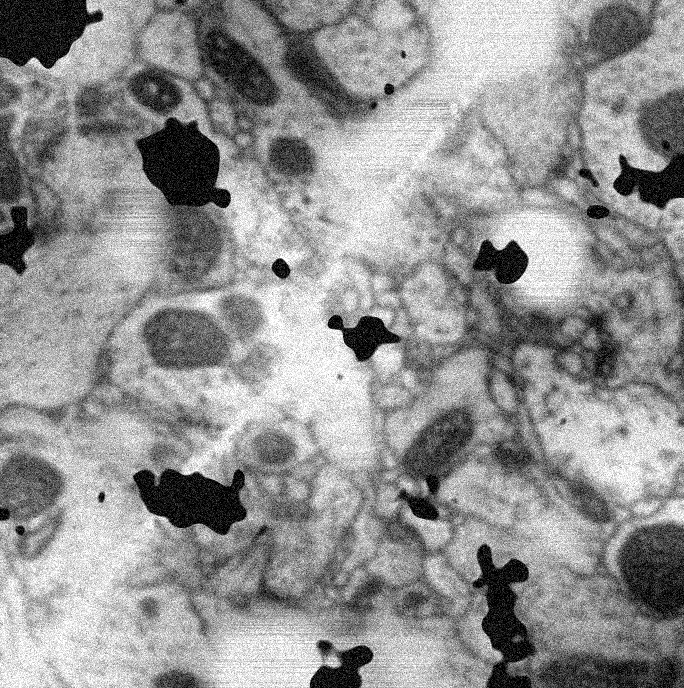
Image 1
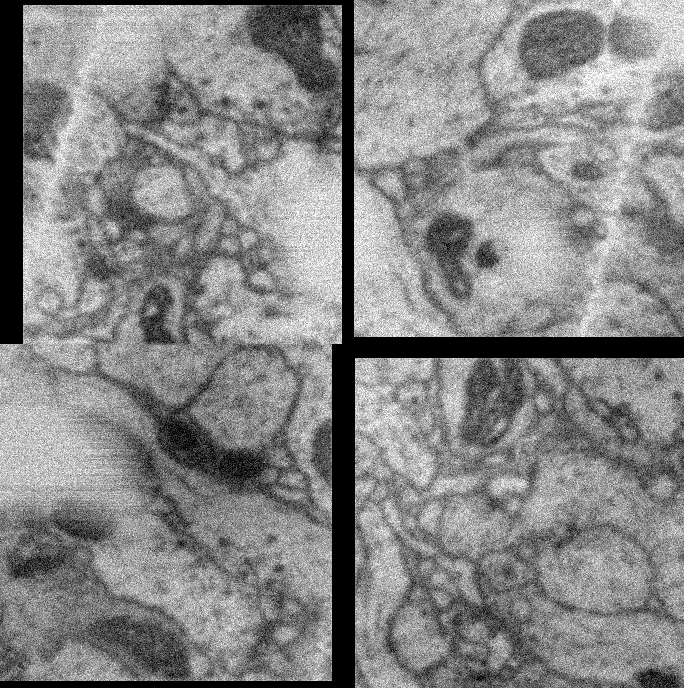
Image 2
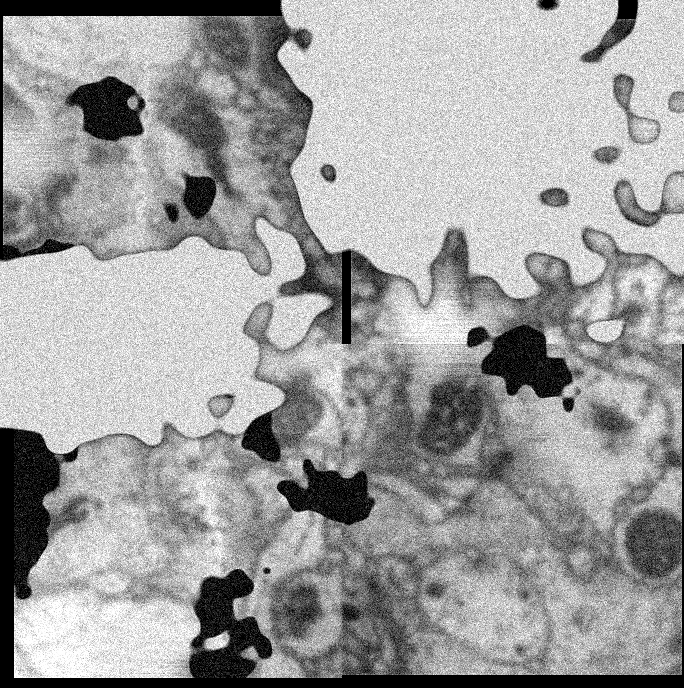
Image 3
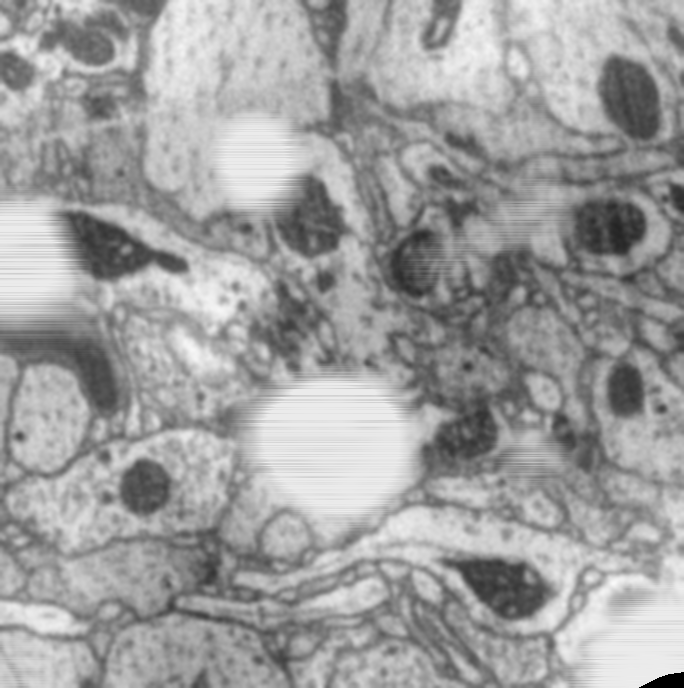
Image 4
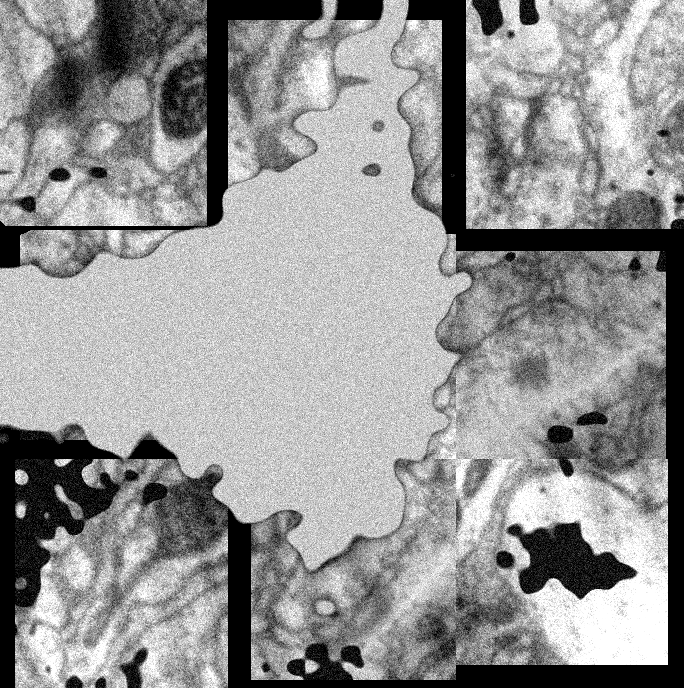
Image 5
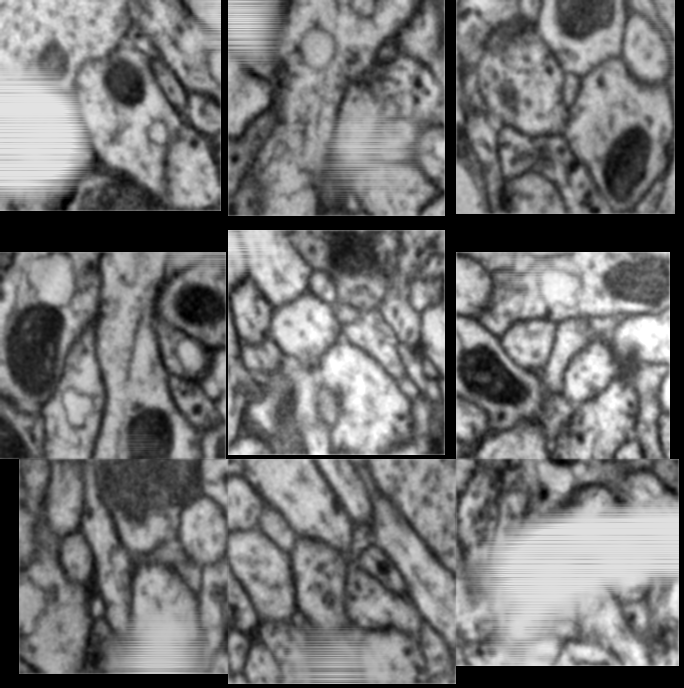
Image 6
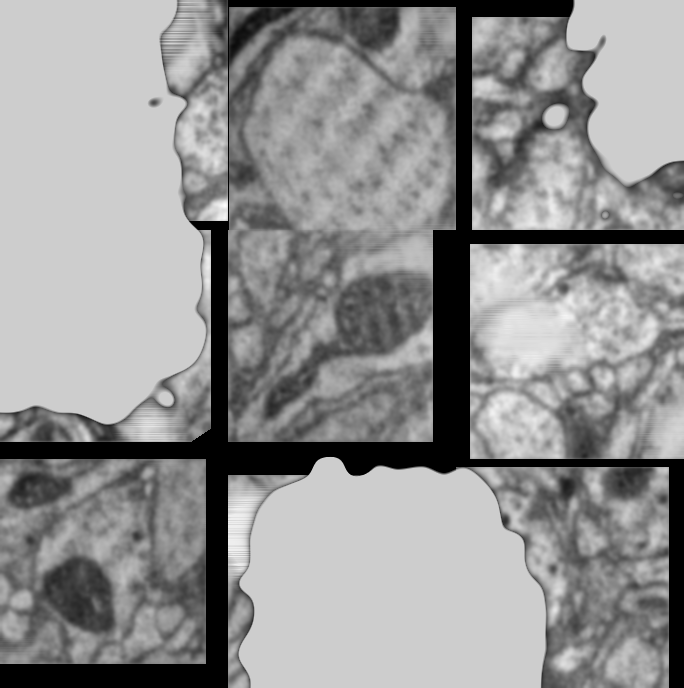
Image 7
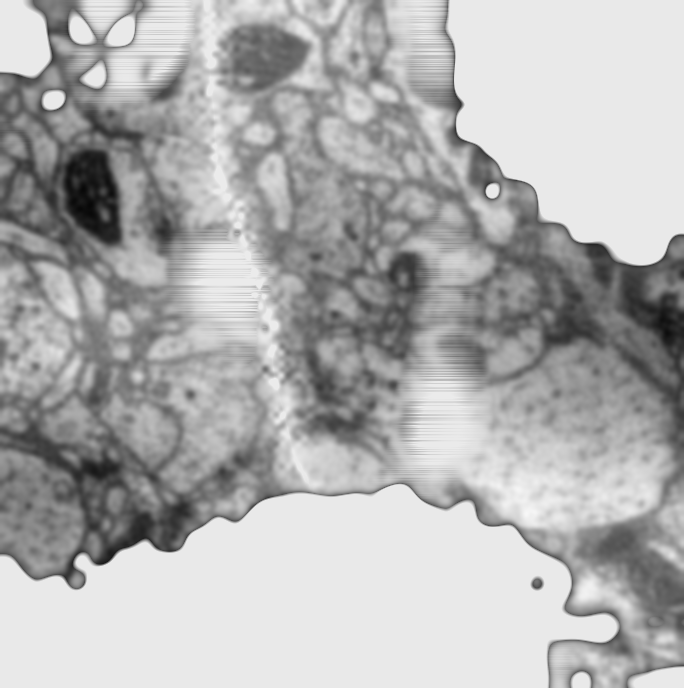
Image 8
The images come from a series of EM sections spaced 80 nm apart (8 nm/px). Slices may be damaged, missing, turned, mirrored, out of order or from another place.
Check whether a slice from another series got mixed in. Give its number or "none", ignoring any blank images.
6

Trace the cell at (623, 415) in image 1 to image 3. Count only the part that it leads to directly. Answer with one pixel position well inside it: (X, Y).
(610, 432)

